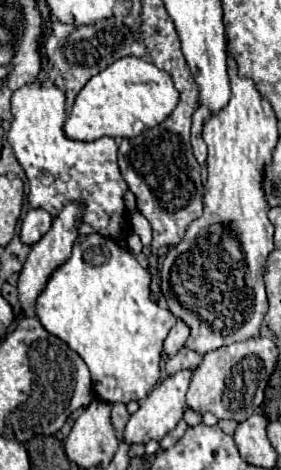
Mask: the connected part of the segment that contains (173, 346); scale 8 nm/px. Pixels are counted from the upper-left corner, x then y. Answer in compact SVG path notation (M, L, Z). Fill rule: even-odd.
M177 319L175 327L169 331L169 335L167 335L167 339L165 339L163 355L169 357L169 355L177 353L177 351L185 345L187 337L189 337L189 327L185 327L185 323L181 323L181 319Z

